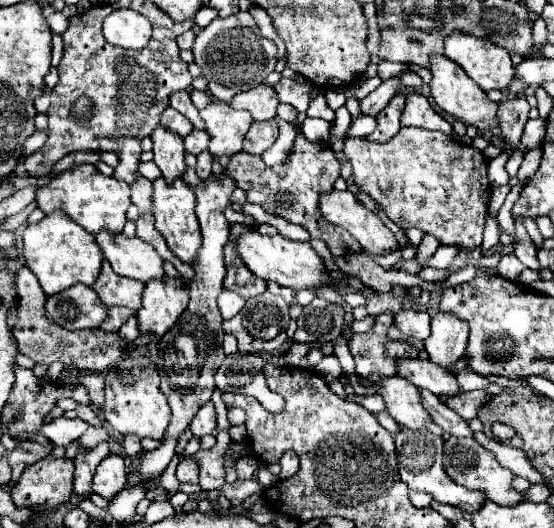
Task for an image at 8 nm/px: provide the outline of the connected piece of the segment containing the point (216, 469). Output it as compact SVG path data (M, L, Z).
M220 431L220 439L212 449L200 449L194 455L184 455L178 453L180 459L192 459L196 461L199 467L199 485L203 492L210 489L220 489L224 485L224 467L222 467L222 459L224 459L224 451L230 443L230 435L228 431Z

